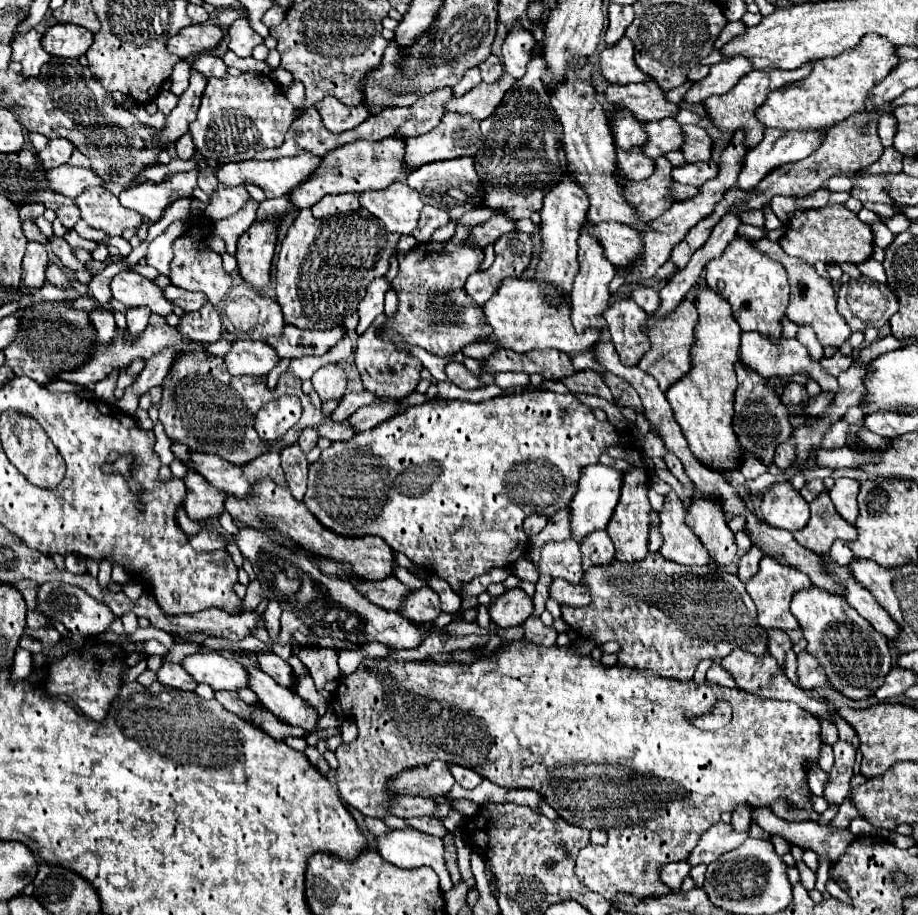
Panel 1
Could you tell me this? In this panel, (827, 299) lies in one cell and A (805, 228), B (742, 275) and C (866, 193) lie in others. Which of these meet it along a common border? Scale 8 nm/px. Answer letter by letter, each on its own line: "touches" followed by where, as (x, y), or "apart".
A: touches (793, 256)
B: touches (782, 266)
C: apart

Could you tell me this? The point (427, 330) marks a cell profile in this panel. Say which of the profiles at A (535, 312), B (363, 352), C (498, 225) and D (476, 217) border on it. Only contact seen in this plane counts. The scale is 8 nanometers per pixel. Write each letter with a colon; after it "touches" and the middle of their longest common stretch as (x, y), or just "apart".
A: touches (484, 318)
B: touches (387, 341)
C: touches (473, 246)
D: touches (464, 225)

